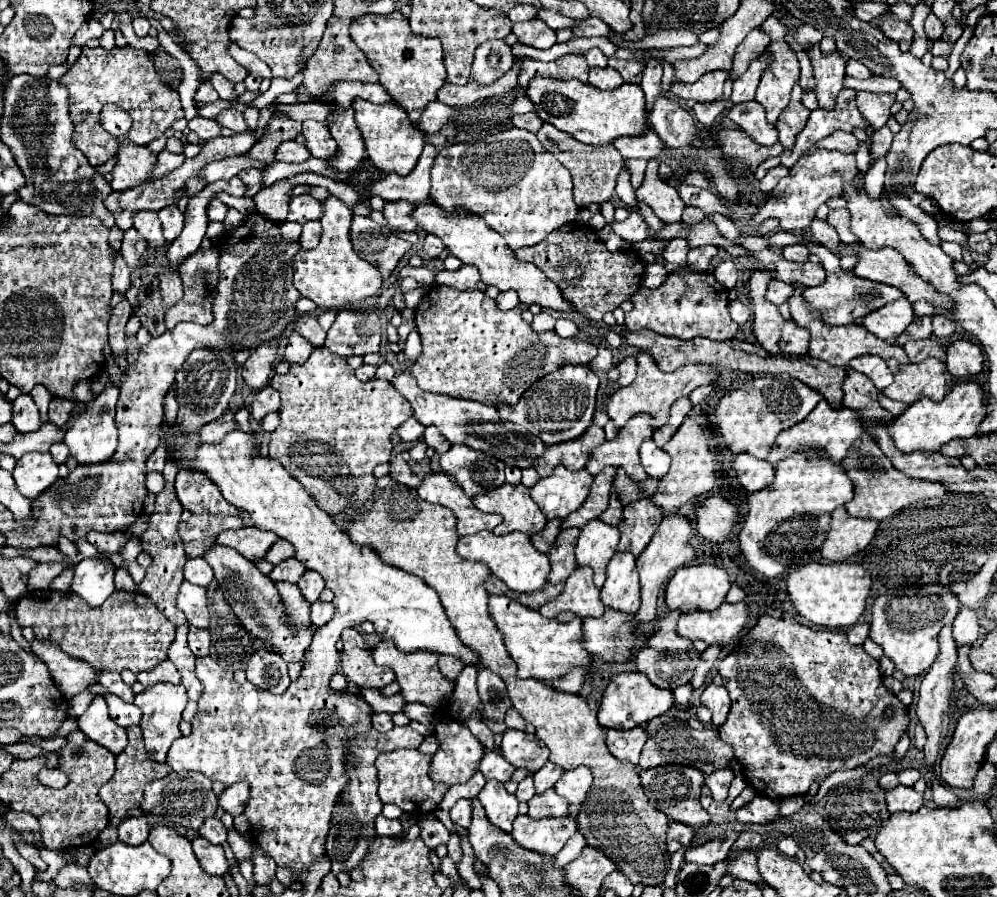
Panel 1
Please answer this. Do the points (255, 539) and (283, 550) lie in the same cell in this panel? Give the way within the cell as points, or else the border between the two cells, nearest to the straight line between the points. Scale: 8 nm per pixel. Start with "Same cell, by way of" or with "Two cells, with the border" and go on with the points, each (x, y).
Two cells, with the border (264, 560), (265, 555), (268, 553), (268, 550), (272, 548), (272, 546), (280, 538)

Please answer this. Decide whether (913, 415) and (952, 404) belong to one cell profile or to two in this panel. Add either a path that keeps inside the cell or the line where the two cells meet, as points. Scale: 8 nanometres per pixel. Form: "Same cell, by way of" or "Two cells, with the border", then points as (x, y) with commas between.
Same cell, by way of (933, 411)

